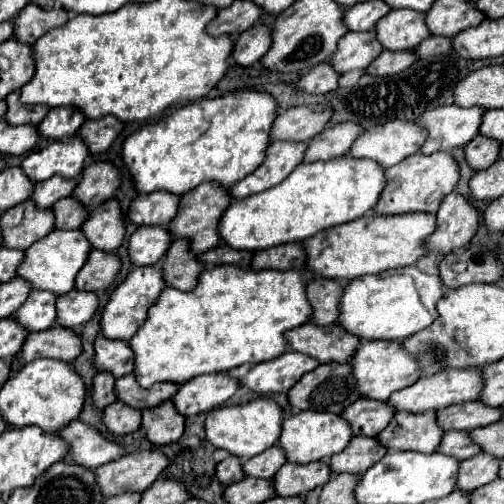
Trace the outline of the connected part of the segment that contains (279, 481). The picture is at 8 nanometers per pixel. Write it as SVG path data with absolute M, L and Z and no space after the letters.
M311 462L307 466L283 464L271 482L277 496L299 496L321 486L329 478L331 478L329 464Z

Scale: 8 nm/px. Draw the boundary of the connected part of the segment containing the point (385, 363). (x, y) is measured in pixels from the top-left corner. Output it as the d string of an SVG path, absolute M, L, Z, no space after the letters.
M373 340L363 342L357 346L353 358L351 358L351 370L353 378L357 382L357 388L361 390L363 398L385 402L395 390L407 388L409 384L419 380L419 368L415 358L409 358L405 350L401 350L401 342L385 342L385 340Z

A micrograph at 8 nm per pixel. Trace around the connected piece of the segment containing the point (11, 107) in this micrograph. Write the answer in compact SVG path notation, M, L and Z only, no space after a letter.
M19 92L9 94L5 98L5 102L7 102L5 120L7 120L7 124L13 124L13 126L23 126L23 124L37 126L49 110L47 106L23 106L23 104L19 104Z

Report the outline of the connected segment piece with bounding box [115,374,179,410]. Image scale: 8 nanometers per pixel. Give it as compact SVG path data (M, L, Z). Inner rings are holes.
M123 376L117 380L117 400L125 402L127 406L135 408L135 410L147 410L147 408L155 408L167 400L171 400L171 396L177 392L179 386L173 386L171 382L161 382L155 384L153 388L139 388L139 384L135 382L135 376Z

